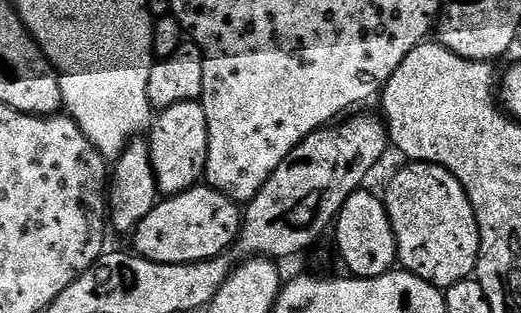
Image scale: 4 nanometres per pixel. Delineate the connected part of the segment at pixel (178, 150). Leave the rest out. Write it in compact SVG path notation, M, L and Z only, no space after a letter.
M184 101L157 112L148 131L148 142L154 179L163 196L179 195L190 187L199 186L206 173L208 157L208 121L201 102Z

